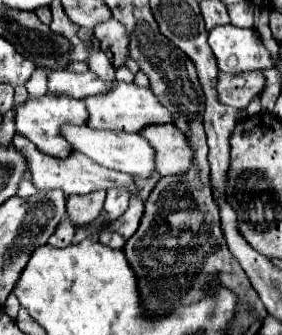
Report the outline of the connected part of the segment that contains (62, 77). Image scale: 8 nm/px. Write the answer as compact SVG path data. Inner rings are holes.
M70 70L62 72L50 72L48 74L48 92L50 94L68 94L72 98L86 98L102 92L102 80L94 76L92 72L76 74Z

